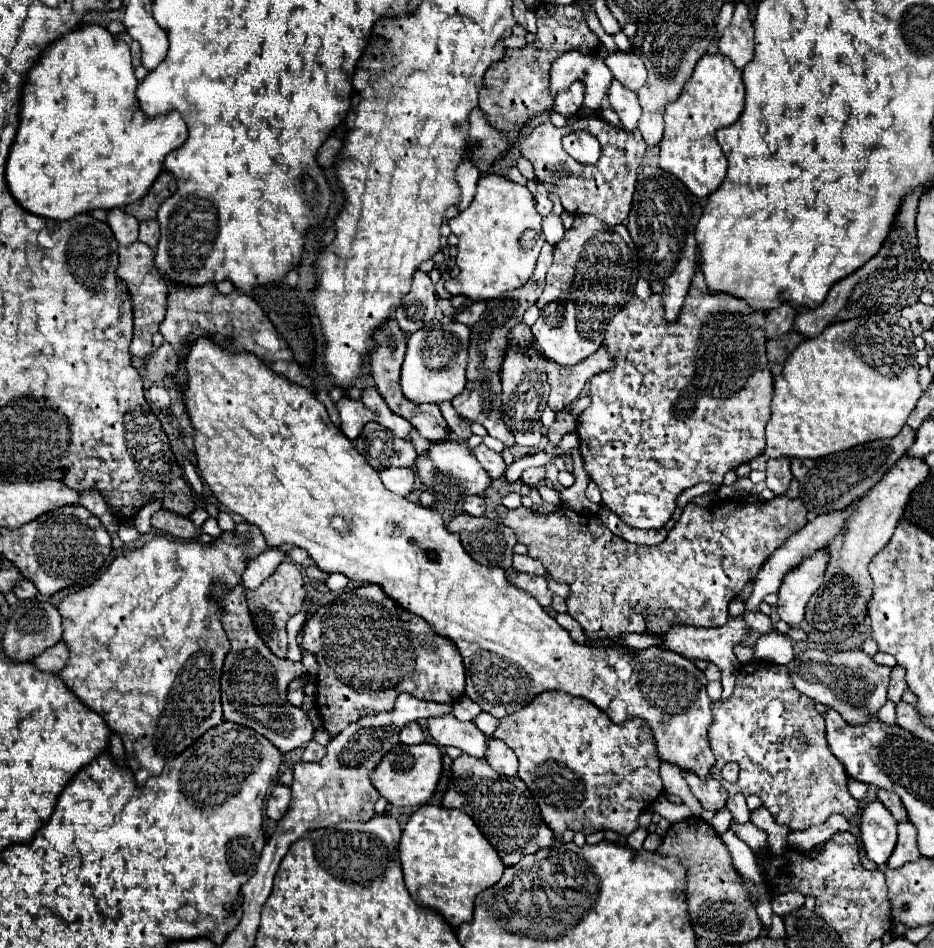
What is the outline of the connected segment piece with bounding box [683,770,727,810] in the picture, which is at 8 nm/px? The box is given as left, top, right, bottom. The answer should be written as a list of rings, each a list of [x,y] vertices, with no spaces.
[[[683,770],[683,778],[687,780],[691,792],[697,796],[697,800],[703,804],[703,808],[723,808],[727,802],[727,790],[713,778],[707,776],[707,780],[701,780],[697,774]]]

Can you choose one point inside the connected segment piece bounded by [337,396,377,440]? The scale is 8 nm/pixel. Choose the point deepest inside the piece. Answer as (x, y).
(354, 413)

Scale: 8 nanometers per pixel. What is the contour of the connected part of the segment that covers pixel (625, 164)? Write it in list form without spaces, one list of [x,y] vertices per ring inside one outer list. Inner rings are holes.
[[[597,116],[577,118],[575,124],[563,126],[563,128],[555,128],[551,122],[543,122],[543,124],[535,126],[531,130],[531,134],[527,134],[521,140],[521,154],[527,160],[531,160],[537,180],[543,182],[551,194],[557,194],[561,198],[565,212],[569,212],[573,216],[591,214],[609,226],[617,226],[629,216],[635,182],[637,182],[637,168],[641,166],[645,148],[647,148],[647,144],[637,130],[625,132],[623,128],[615,128]],[[577,130],[589,132],[599,140],[601,158],[597,164],[593,164],[593,166],[581,164],[563,150],[563,146],[561,146],[563,136],[577,132]]]

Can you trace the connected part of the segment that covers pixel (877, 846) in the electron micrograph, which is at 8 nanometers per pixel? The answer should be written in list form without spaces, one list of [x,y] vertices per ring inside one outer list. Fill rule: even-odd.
[[[871,802],[861,812],[861,832],[867,858],[883,866],[897,842],[897,822],[881,802]]]

